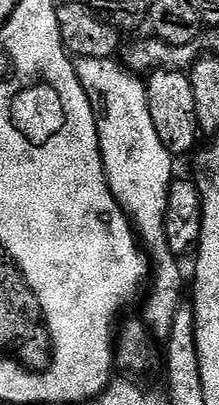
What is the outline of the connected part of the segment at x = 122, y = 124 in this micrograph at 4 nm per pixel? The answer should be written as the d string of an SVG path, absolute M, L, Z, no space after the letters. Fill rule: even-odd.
M78 58L74 61L75 73L95 115L99 149L109 190L131 221L131 226L145 245L153 265L149 276L149 291L146 293L147 305L141 313L142 319L156 337L166 338L169 330L173 330L173 318L184 299L180 261L165 242L165 206L173 179L173 157L169 150L165 150L165 146L161 146L161 137L153 127L146 83L117 61L115 58Z

